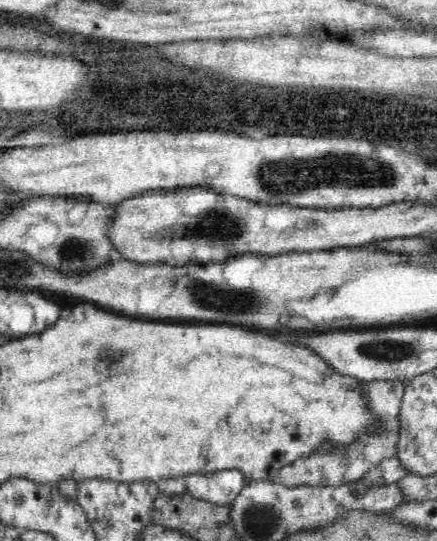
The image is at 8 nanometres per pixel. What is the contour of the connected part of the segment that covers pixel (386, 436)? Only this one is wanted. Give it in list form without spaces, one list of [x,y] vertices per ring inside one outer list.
[[[404,379],[376,380],[363,383],[363,405],[370,412],[368,427],[358,433],[348,443],[324,441],[308,457],[298,457],[294,463],[284,465],[280,471],[284,485],[342,485],[350,481],[363,479],[382,460],[397,456],[400,435],[401,406],[405,397],[406,383]]]

